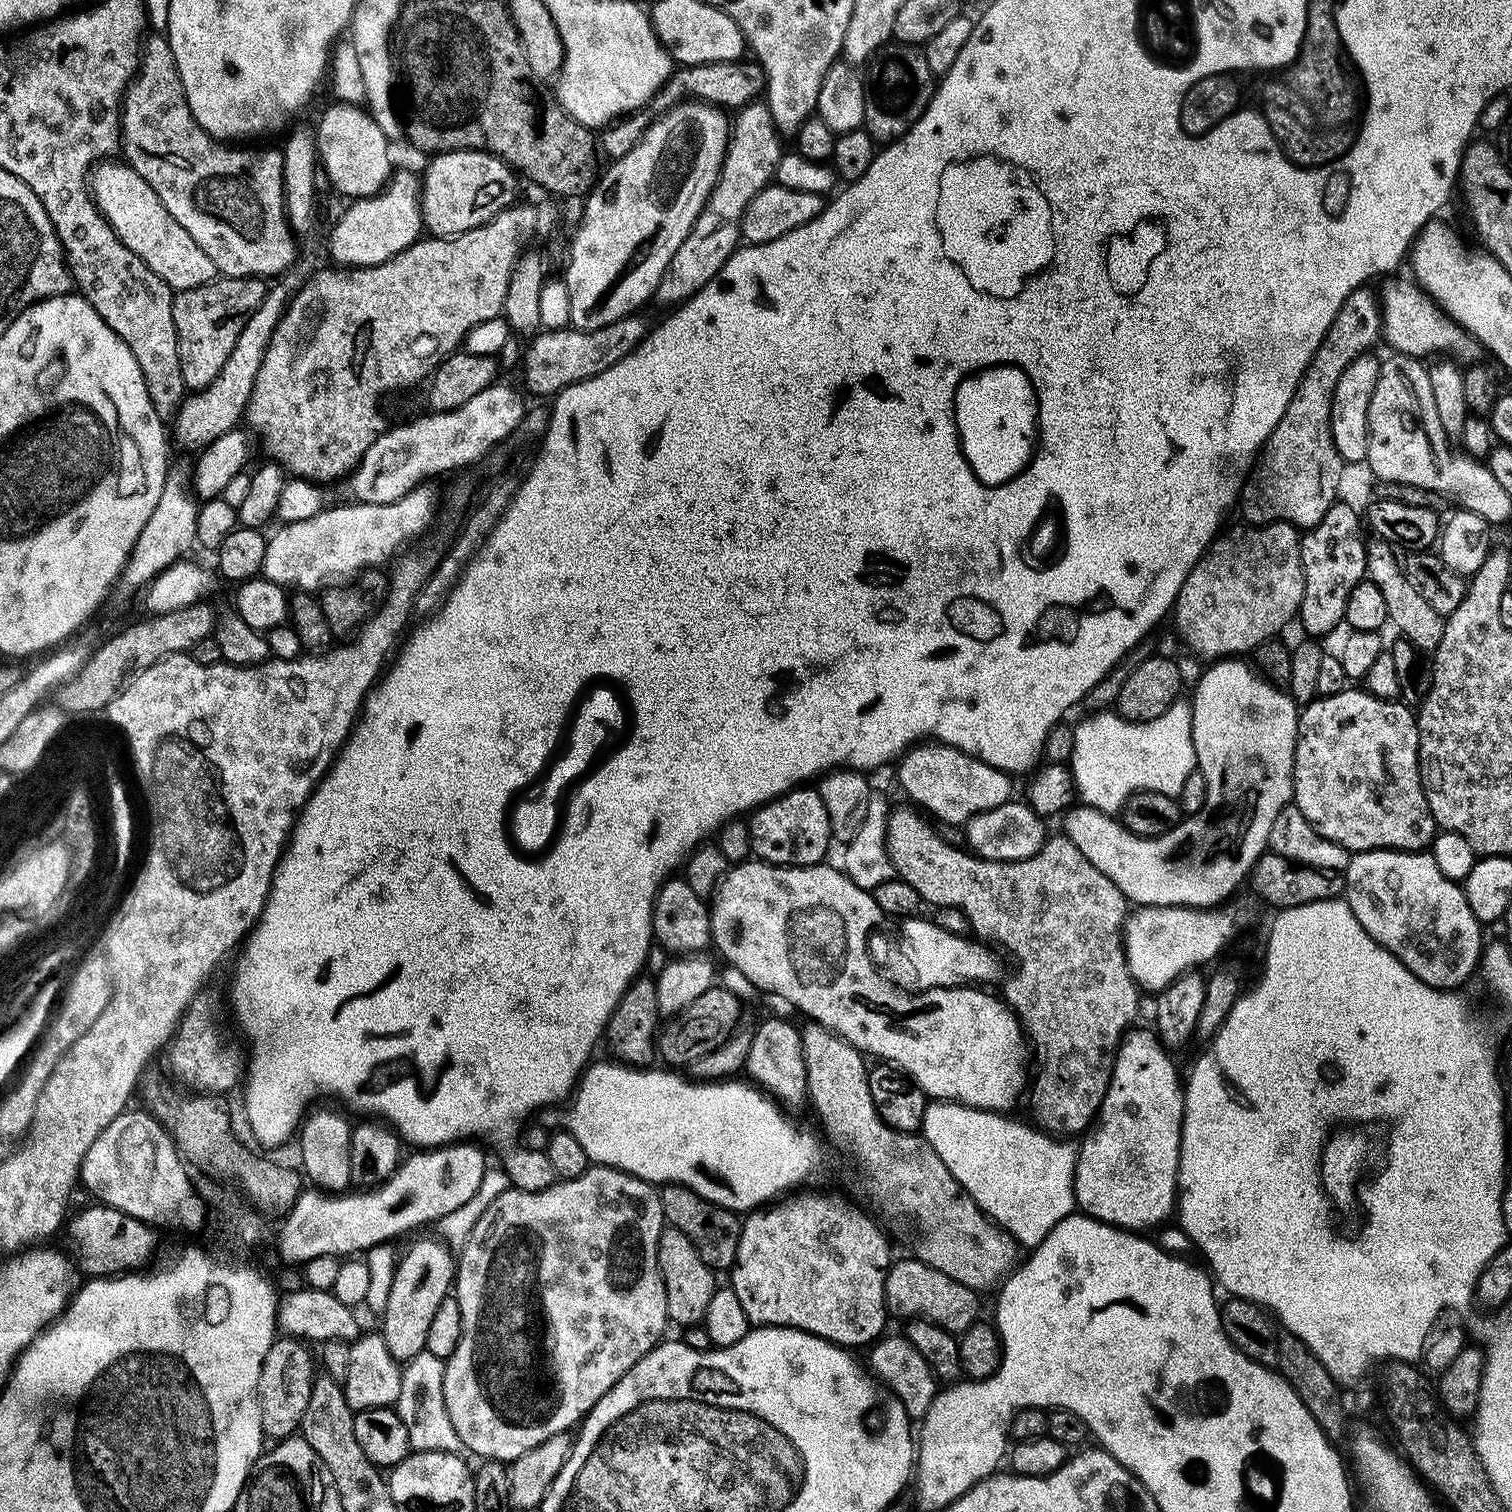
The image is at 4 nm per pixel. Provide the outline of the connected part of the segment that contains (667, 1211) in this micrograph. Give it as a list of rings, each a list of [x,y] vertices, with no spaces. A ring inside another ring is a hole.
[[[666,1184],[659,1189],[664,1219],[671,1227],[682,1230],[690,1242],[698,1250],[702,1262],[713,1270],[731,1269],[738,1254],[738,1238],[740,1237],[741,1217],[735,1212],[711,1204],[709,1200],[702,1199],[682,1184]]]

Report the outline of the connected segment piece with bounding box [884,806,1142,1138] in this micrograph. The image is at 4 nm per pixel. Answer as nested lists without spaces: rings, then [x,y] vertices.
[[[893,807],[886,817],[888,829],[884,832],[884,844],[889,852],[889,858],[893,862],[895,875],[909,883],[920,895],[920,899],[925,905],[932,904],[933,909],[954,907],[962,910],[962,914],[968,919],[969,929],[973,933],[976,931],[975,935],[981,941],[987,942],[997,949],[1005,948],[1016,959],[1016,976],[1010,977],[1008,981],[1006,981],[1007,979],[1003,981],[1005,984],[1002,996],[1008,1007],[1016,1013],[1027,1039],[1034,1045],[1034,1064],[1040,1067],[1040,1073],[1033,1080],[1031,1077],[1030,1080],[1032,1116],[1036,1119],[1035,1127],[1040,1130],[1045,1128],[1048,1132],[1060,1132],[1056,1134],[1064,1138],[1075,1137],[1075,1132],[1083,1133],[1095,1121],[1096,1113],[1100,1111],[1102,1098],[1110,1086],[1112,1064],[1116,1060],[1116,1052],[1120,1049],[1120,1042],[1124,1039],[1125,1032],[1137,1023],[1136,1011],[1140,1008],[1142,992],[1136,979],[1130,974],[1124,953],[1124,921],[1130,915],[1129,900],[1122,894],[1122,890],[1118,890],[1118,886],[1114,886],[1114,882],[1110,882],[1110,878],[1106,878],[1106,874],[1102,874],[1102,870],[1098,870],[1098,866],[1094,866],[1094,862],[1090,862],[1090,858],[1086,858],[1086,854],[1082,854],[1082,850],[1078,850],[1078,846],[1074,846],[1074,842],[1070,842],[1063,834],[1049,835],[1045,839],[1044,845],[1033,856],[1025,860],[983,860],[981,856],[975,855],[963,847],[961,847],[962,849],[955,848],[950,841],[943,840],[927,824],[929,821],[915,807],[907,807]]]

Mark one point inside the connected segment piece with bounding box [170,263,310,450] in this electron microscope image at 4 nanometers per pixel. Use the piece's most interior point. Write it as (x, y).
(205, 414)

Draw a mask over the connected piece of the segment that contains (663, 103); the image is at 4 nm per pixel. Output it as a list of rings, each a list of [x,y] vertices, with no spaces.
[[[731,60],[677,67],[671,78],[661,86],[658,94],[652,99],[651,111],[663,114],[671,110],[675,104],[685,103],[689,98],[723,106],[728,110],[739,110],[745,104],[759,101],[766,88],[764,68],[758,62],[744,63],[740,60]]]

